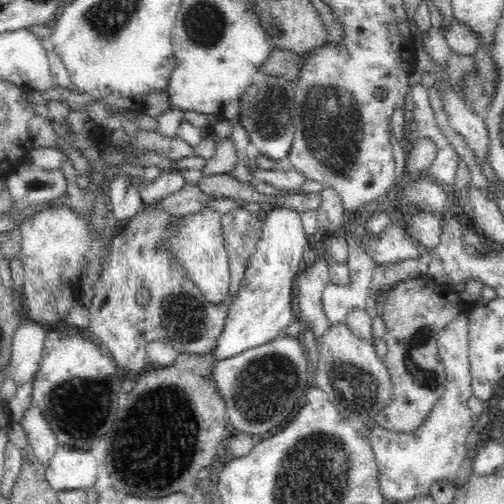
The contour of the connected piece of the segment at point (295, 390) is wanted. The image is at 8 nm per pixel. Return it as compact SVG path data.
M282 334L262 346L249 348L226 360L215 361L212 379L214 388L220 391L226 403L228 427L234 432L260 439L286 428L294 420L298 408L302 408L306 388L311 387L311 361L300 336Z

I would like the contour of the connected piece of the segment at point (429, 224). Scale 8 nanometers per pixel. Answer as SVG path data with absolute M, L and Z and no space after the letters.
M412 211L407 215L409 231L424 248L434 248L442 235L442 214Z

